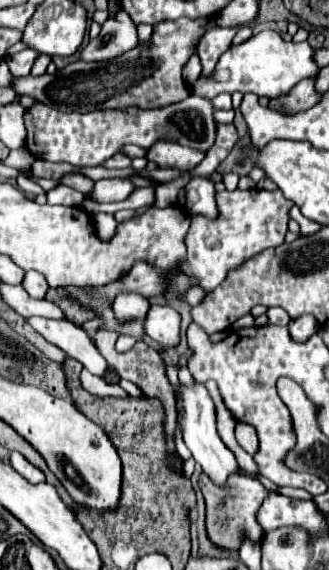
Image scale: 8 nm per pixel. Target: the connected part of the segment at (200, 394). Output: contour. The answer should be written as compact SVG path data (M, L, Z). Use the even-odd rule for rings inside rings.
M166 365L166 369L168 369L168 379L170 379L170 383L174 385L176 399L180 397L180 403L178 403L178 405L182 407L182 419L180 419L182 425L178 423L176 429L174 429L174 441L177 453L181 456L184 462L194 455L196 463L200 463L202 471L212 479L212 483L216 483L220 489L228 491L230 487L228 487L226 481L228 481L230 475L238 475L238 473L240 473L240 465L238 465L234 453L222 443L222 439L220 439L218 433L216 433L216 411L214 411L214 403L212 403L208 391L206 391L206 387L200 385L200 383L196 383L192 389L186 389L186 387L180 389L180 381L178 381L178 365Z

